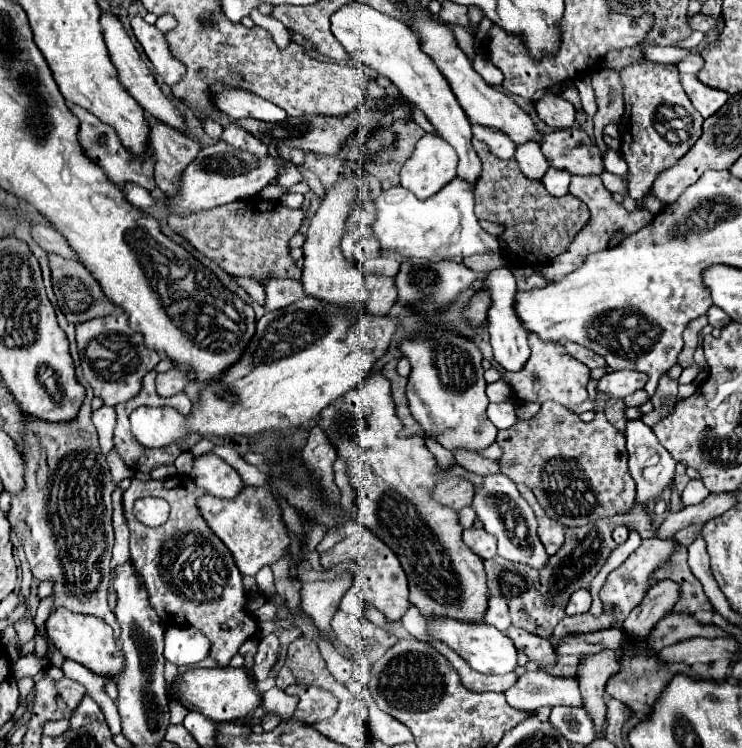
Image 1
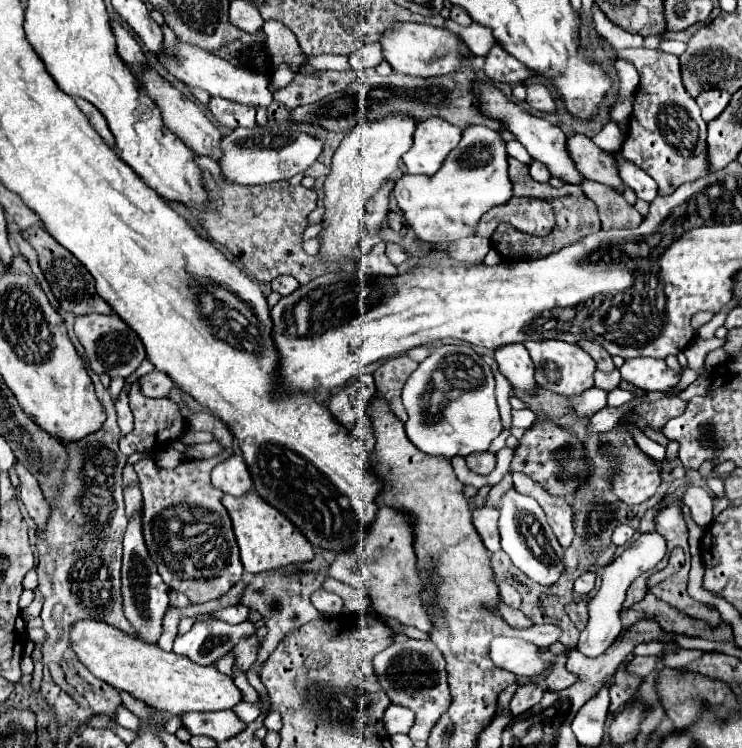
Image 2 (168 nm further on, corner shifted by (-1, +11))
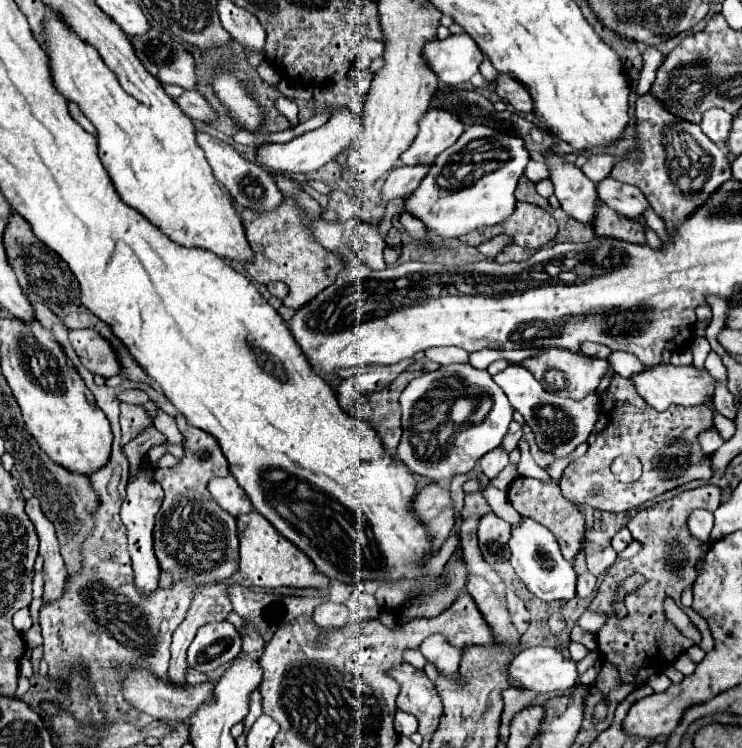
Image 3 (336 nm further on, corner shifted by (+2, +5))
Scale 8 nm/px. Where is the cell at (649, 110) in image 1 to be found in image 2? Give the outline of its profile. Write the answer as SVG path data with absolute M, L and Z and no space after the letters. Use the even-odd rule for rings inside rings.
M646 48L620 50L618 56L630 60L640 74L634 112L628 122L628 136L620 148L622 158L636 164L640 170L656 180L658 196L668 196L680 184L694 182L710 174L710 168L706 168L708 130L700 116L696 100L692 100L684 90L678 56Z

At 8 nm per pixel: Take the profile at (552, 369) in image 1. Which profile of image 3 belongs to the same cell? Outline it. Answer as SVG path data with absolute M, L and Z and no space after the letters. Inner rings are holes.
M543 348L539 350L539 354L527 358L521 362L539 382L541 386L555 394L555 396L563 396L563 398L585 398L587 392L597 390L603 374L607 372L607 360L599 360L599 358L589 358L583 354L575 354L569 350L561 350L561 348Z

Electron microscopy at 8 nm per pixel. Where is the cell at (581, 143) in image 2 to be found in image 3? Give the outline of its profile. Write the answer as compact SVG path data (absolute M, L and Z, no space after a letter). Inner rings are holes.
M603 178L601 182L597 182L597 194L603 204L627 218L639 218L643 210L649 206L639 188L613 178Z

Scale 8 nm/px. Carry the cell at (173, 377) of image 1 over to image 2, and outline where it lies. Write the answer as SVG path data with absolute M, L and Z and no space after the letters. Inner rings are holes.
M154 370L154 372L140 378L142 394L148 396L148 398L164 398L164 396L168 396L172 386L174 386L174 382L164 372L158 372L158 370Z

